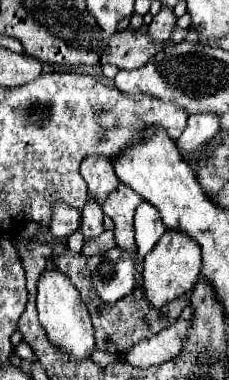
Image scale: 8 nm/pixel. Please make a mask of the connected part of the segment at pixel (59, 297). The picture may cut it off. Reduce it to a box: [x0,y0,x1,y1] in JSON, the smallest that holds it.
[37,270,95,360]

